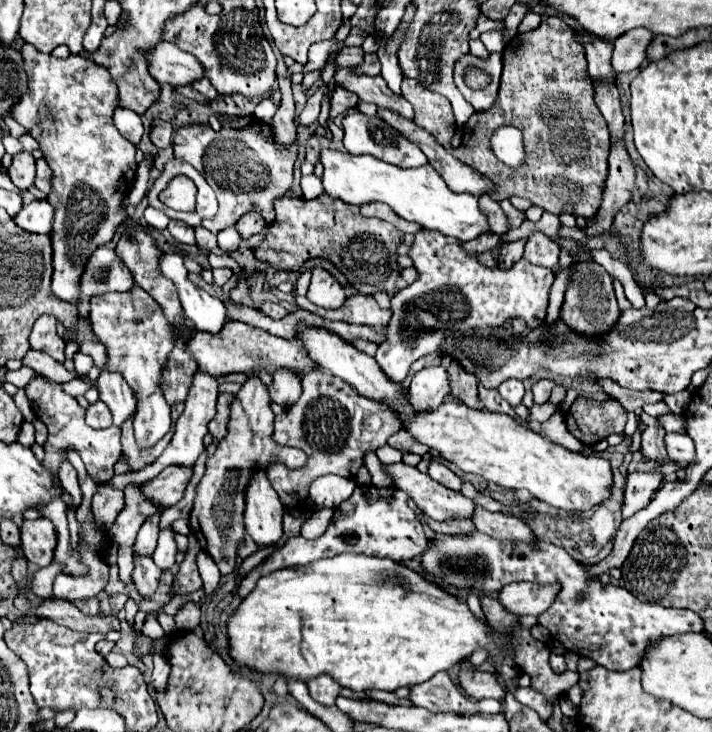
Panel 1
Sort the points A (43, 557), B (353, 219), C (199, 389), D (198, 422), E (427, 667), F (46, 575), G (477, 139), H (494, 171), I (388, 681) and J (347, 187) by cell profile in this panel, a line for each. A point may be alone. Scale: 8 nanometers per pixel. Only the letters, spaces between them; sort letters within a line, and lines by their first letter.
A
B
C D
E I
F
G H
J

